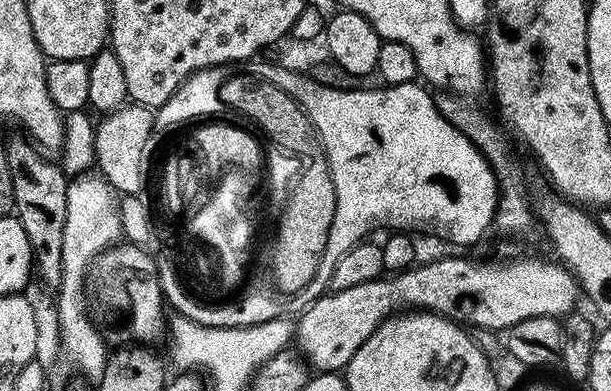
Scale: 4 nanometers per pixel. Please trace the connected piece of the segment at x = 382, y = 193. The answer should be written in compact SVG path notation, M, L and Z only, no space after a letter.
M257 62L248 64L248 74L285 90L305 111L320 138L331 139L331 146L329 143L325 150L336 189L336 211L319 269L312 281L292 300L298 311L304 311L328 292L338 261L375 228L391 228L397 233L413 233L417 229L449 243L458 243L461 247L479 242L485 230L488 232L492 228L499 202L497 176L490 169L485 154L441 116L434 96L429 96L430 92L420 82L377 85L375 89L339 90L319 85L312 74L292 71L281 63Z

